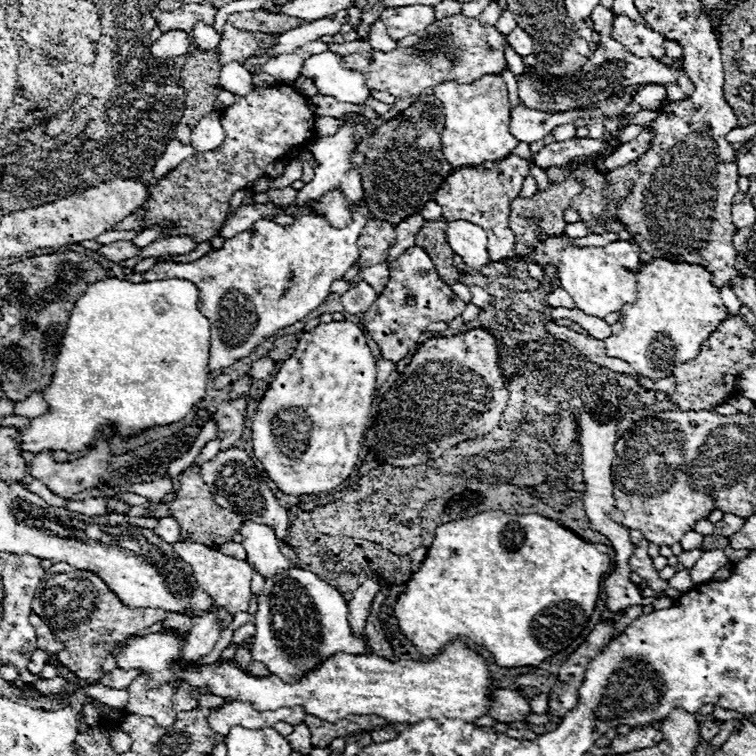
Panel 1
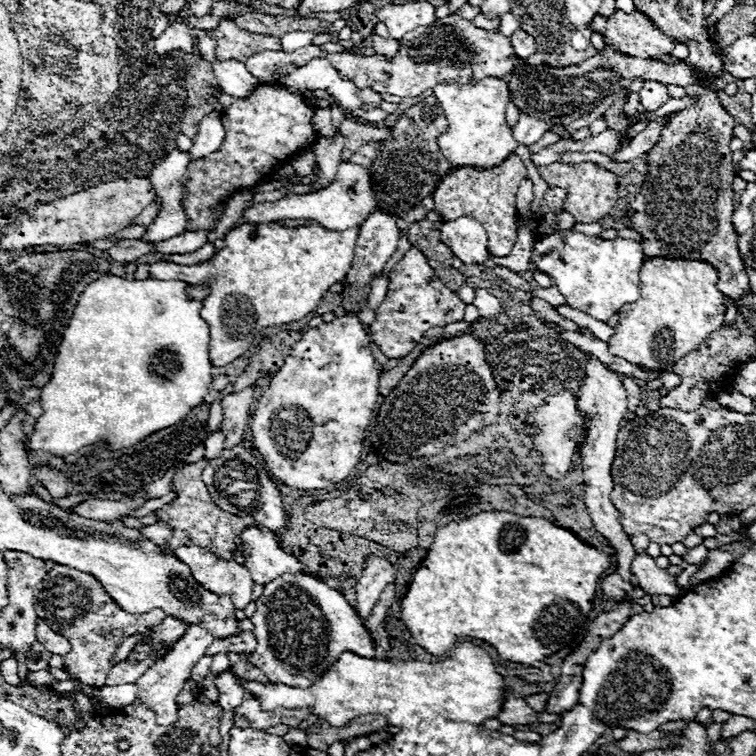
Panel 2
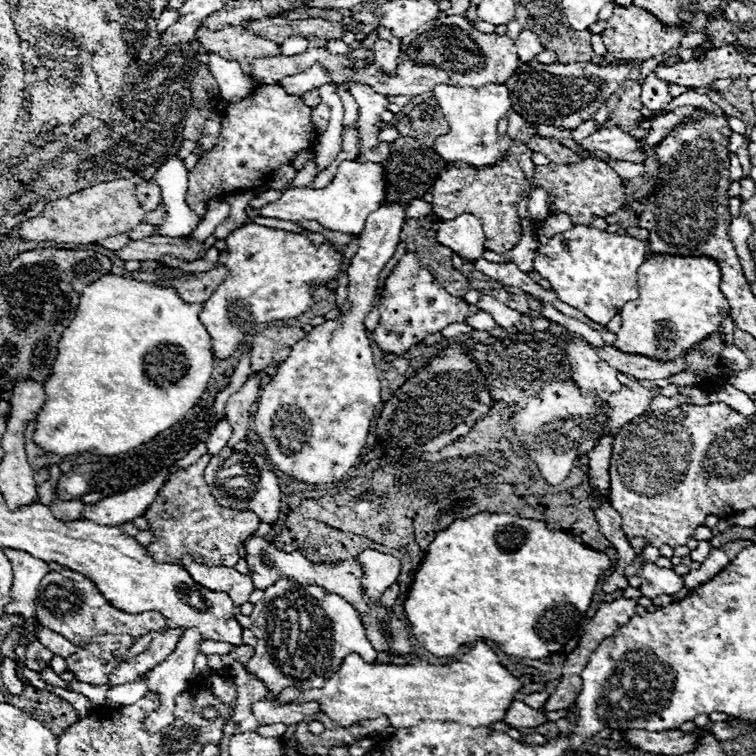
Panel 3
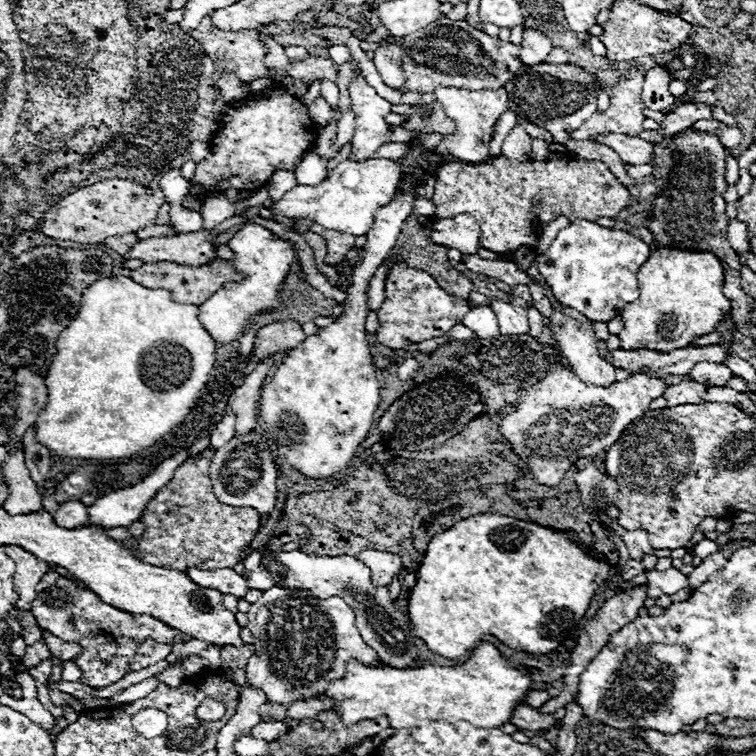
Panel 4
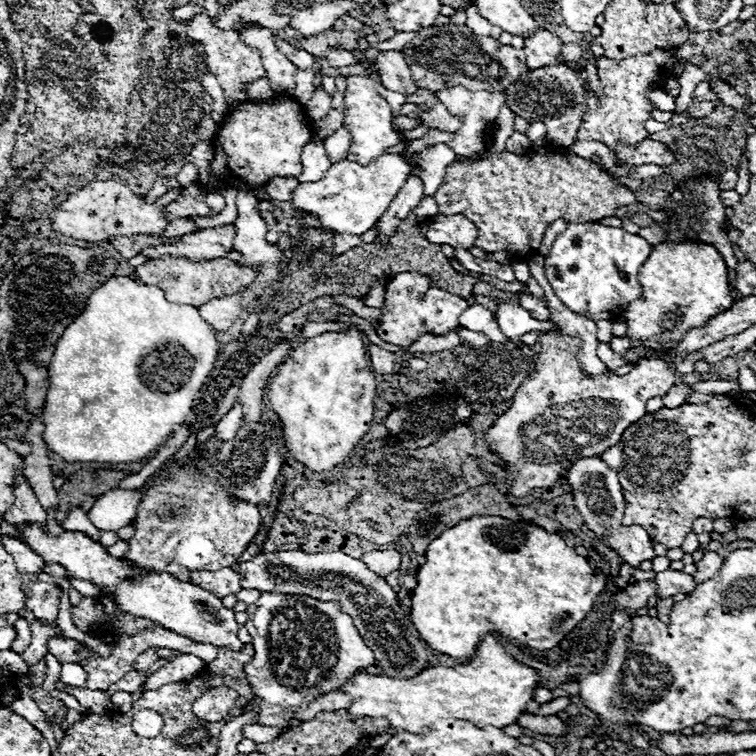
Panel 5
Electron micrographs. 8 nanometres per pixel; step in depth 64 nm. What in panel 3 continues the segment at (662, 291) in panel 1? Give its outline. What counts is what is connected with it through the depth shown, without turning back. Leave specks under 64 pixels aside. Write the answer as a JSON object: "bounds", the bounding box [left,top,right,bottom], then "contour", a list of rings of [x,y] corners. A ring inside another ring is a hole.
{"bounds":[614,254,730,360],"contour":[[[652,254],[638,268],[638,288],[640,298],[622,306],[622,328],[616,332],[614,348],[628,354],[642,354],[658,360],[668,360],[678,356],[682,350],[694,348],[708,334],[716,332],[722,320],[730,312],[728,300],[720,292],[720,266],[708,256],[674,256],[674,254]]]}

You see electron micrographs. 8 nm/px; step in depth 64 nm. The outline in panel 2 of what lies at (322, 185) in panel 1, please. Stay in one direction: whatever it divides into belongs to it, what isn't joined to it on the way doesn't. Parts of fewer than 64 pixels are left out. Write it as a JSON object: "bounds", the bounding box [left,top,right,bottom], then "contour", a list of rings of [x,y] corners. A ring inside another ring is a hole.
{"bounds":[312,134,344,186],"contour":[[[336,134],[334,140],[318,138],[318,142],[312,146],[312,152],[316,154],[316,164],[318,164],[316,180],[322,186],[328,186],[328,184],[334,182],[338,166],[340,166],[342,146],[344,146],[344,136],[342,134]]]}

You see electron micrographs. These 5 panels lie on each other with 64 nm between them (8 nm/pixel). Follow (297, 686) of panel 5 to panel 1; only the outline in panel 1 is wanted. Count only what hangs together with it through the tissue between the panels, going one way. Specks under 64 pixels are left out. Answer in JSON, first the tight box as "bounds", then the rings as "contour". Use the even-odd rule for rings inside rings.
{"bounds":[252,568,370,684],"contour":[[[302,568],[284,570],[282,574],[276,574],[274,578],[266,580],[266,586],[258,596],[258,612],[254,614],[254,624],[256,624],[254,648],[252,648],[254,660],[262,662],[272,676],[284,678],[284,682],[290,682],[290,684],[302,680],[302,676],[312,672],[314,666],[322,664],[322,660],[338,652],[350,652],[350,654],[370,652],[370,648],[366,646],[366,636],[358,638],[352,634],[350,622],[348,622],[348,602],[344,600],[344,596],[336,588],[320,580],[316,574]]]}

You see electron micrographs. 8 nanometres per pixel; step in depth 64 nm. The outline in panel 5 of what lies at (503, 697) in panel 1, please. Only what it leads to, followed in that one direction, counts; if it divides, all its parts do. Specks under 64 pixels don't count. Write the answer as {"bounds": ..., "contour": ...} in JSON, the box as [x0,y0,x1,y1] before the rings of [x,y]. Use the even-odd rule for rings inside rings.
{"bounds":[516,712,570,736],"contour":[[[524,712],[516,720],[516,724],[522,726],[522,728],[528,728],[532,732],[550,734],[550,736],[566,736],[570,732],[570,728],[560,718],[556,718],[556,716],[534,716],[534,714]]]}

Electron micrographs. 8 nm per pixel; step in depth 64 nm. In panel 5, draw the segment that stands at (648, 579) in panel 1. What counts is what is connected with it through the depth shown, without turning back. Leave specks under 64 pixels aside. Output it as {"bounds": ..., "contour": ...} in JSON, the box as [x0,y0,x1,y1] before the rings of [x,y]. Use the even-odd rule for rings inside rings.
{"bounds":[654,570,696,598],"contour":[[[678,570],[658,572],[654,580],[658,582],[658,598],[674,596],[674,594],[690,594],[696,590],[694,576],[678,572]]]}

